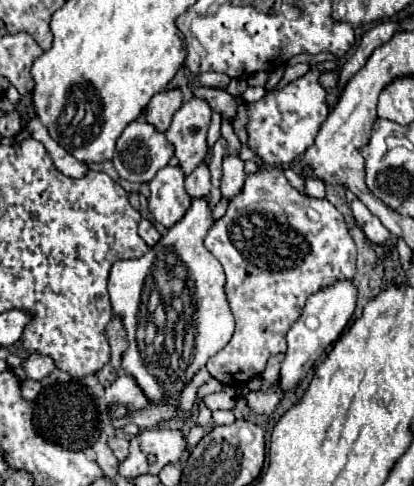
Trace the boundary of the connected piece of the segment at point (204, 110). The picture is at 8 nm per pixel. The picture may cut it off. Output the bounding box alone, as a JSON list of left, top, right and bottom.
[166,97,212,175]

